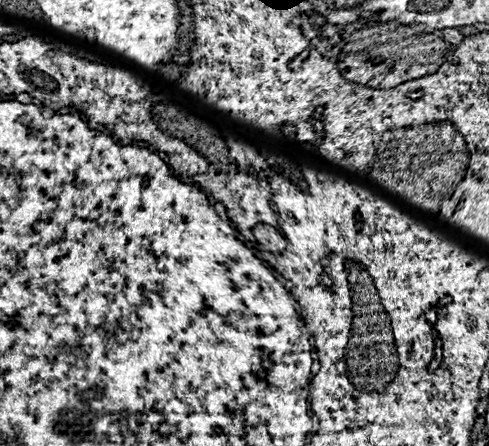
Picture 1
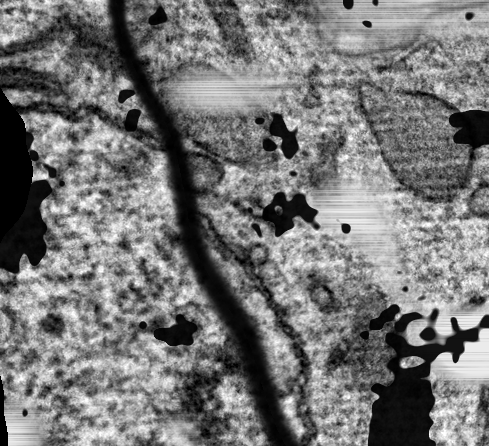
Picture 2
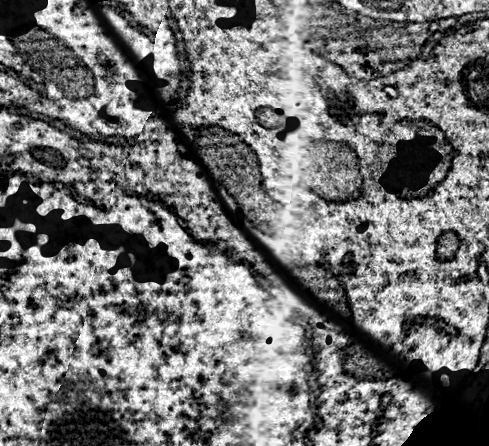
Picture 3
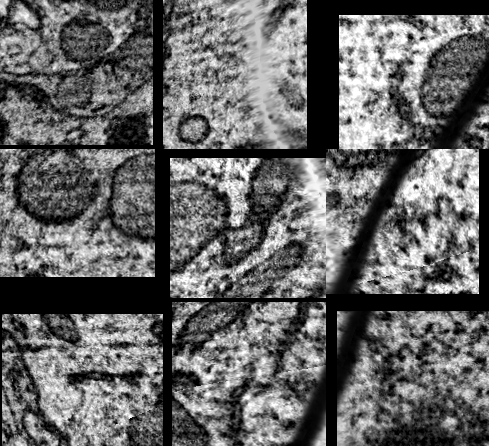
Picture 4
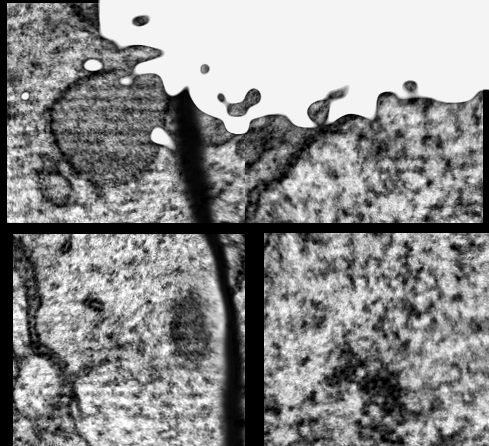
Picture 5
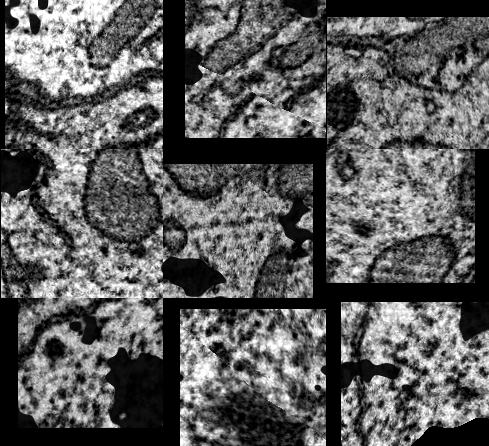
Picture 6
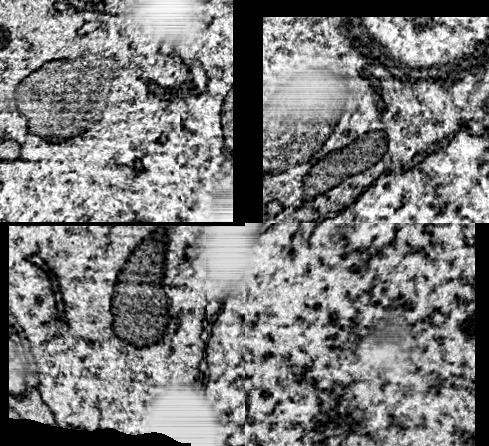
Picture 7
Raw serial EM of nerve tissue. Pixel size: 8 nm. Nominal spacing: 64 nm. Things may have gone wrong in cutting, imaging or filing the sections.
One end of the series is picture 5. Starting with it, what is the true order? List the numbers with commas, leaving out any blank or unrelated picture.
5, 2, 7, 1, 6, 3, 4

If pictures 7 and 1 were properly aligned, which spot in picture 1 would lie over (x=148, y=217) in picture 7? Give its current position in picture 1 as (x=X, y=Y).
(x=349, y=268)

